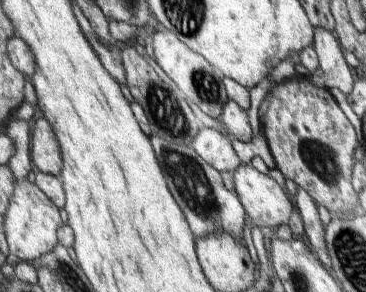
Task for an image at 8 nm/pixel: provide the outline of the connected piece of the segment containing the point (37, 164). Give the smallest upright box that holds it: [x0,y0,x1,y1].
[30,114,62,176]

